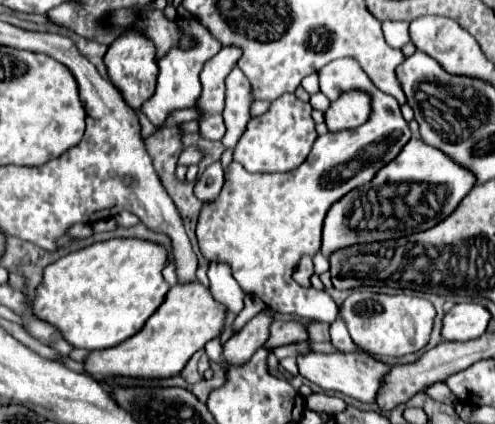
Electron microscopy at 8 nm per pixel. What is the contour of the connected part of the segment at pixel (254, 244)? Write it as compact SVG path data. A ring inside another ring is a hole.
M339 58L323 66L323 70L319 70L319 84L329 100L351 90L369 94L369 120L355 130L317 136L307 160L287 174L249 174L239 162L231 162L221 194L211 202L203 202L197 218L197 240L207 262L229 264L243 292L261 298L267 308L285 314L313 316L319 322L331 324L337 318L333 298L315 288L301 288L291 274L303 256L315 256L319 252L321 226L329 206L353 188L367 184L381 166L391 162L411 138L411 130L395 98L375 90L373 82L359 70L353 58ZM385 138L391 140L389 146L367 148Z

